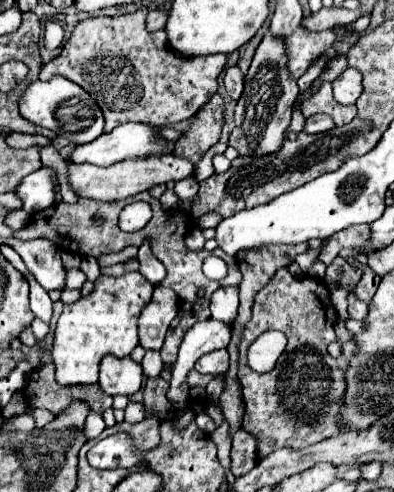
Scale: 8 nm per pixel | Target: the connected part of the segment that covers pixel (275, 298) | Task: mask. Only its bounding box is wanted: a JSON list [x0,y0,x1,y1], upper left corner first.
[237,268,355,458]

